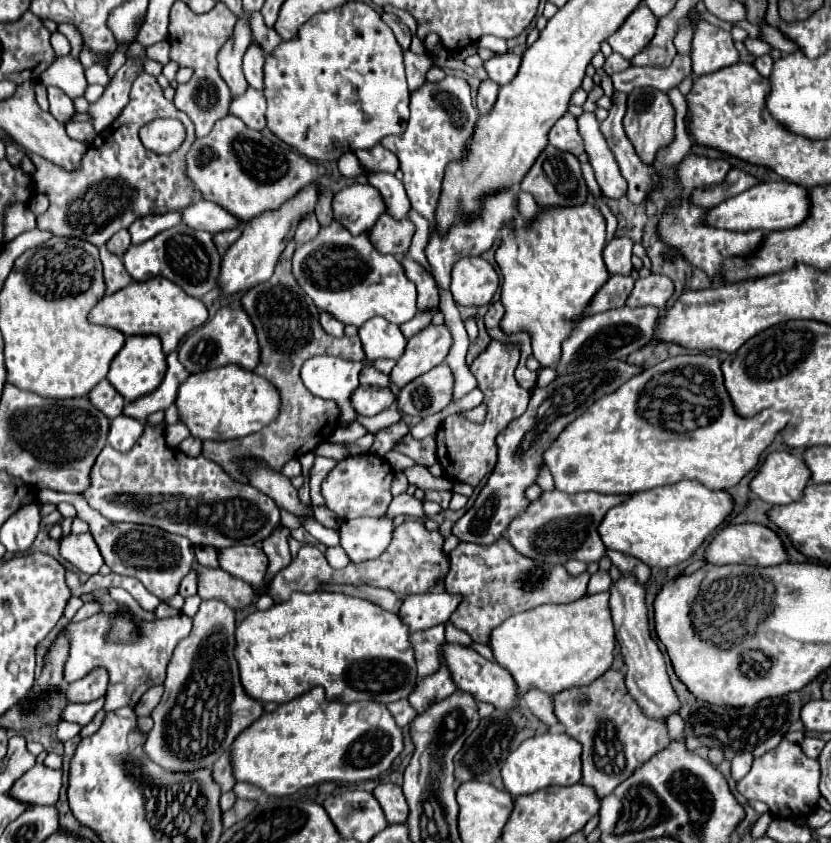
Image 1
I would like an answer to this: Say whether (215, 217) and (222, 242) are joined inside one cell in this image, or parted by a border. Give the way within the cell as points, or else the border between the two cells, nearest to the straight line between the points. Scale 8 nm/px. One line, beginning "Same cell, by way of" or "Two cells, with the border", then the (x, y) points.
Two cells, with the border (214, 235), (218, 234), (219, 232), (223, 232), (223, 230), (241, 228)

